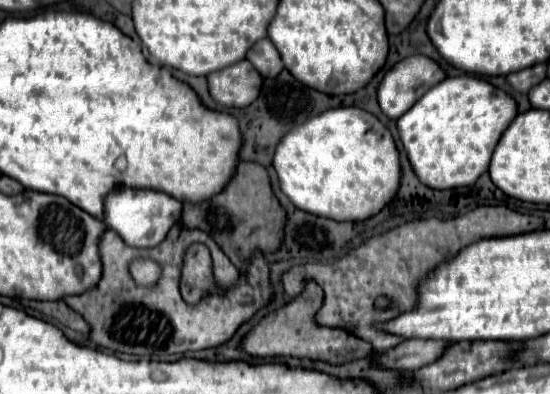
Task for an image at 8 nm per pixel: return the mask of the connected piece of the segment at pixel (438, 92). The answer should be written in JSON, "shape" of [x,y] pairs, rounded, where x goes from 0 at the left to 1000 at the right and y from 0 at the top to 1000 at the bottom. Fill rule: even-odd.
{"shape":[[[844,188],[829,198],[811,198],[793,218],[785,218],[735,294],[724,299],[720,320],[756,452],[782,477],[807,482],[807,477],[855,472],[869,457],[873,442],[887,431],[898,371],[935,294],[938,294],[938,259],[920,234],[902,228],[895,213],[873,198]]]}

